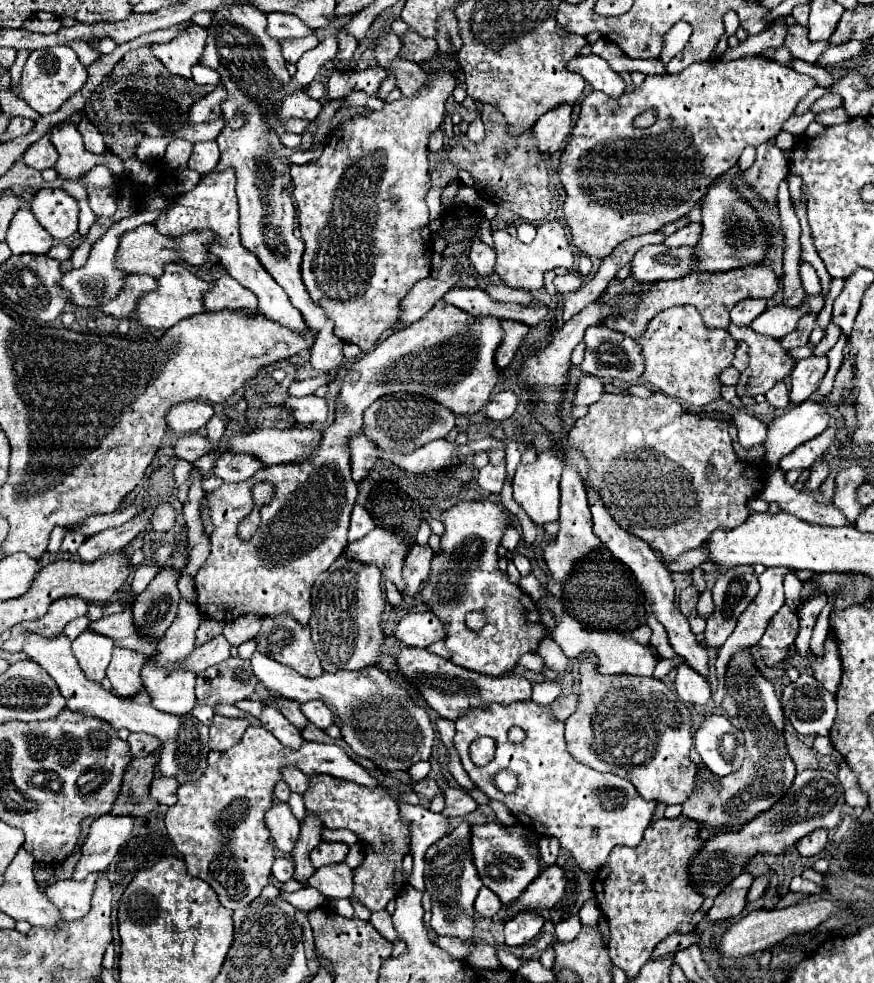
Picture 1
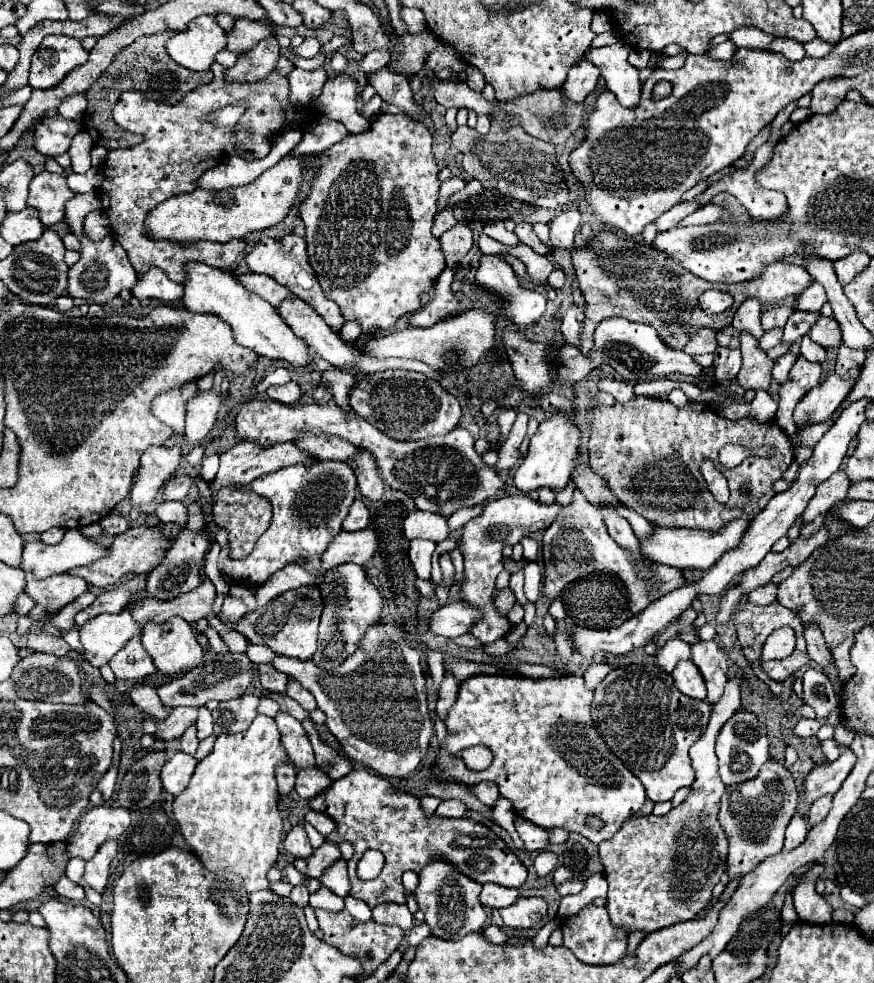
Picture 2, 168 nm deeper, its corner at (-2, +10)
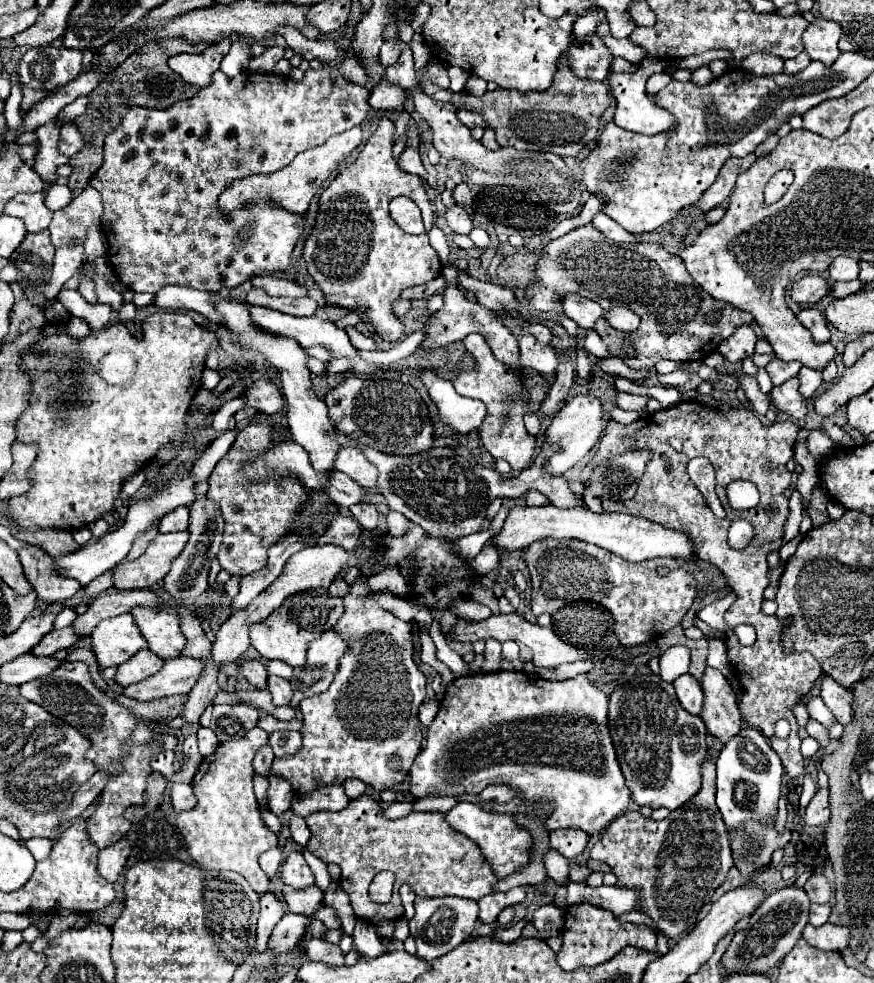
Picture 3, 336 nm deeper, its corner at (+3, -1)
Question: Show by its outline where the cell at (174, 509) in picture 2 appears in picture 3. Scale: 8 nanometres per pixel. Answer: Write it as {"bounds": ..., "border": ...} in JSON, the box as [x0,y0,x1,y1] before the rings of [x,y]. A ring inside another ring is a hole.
{"bounds":[159,506,189,532],"border":[[[181,506],[159,522],[159,532],[183,532],[189,526],[189,508]]]}

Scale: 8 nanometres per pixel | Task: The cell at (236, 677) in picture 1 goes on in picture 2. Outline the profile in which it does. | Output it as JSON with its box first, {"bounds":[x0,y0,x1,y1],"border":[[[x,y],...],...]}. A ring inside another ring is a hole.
{"bounds":[158,653,254,707],"border":[[[226,653],[220,661],[214,661],[214,665],[206,665],[200,669],[192,669],[184,679],[168,681],[166,685],[158,687],[158,697],[164,707],[178,707],[178,705],[190,705],[190,707],[202,707],[210,699],[216,701],[228,701],[234,697],[240,697],[246,687],[250,685],[254,675],[254,665],[248,659],[246,653]]]}

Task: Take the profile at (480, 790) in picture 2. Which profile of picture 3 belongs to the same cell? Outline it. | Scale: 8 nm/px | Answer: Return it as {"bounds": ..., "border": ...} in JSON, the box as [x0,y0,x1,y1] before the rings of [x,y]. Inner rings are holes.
{"bounds":[479,786,513,802],"border":[[[487,786],[481,794],[479,794],[479,798],[483,800],[483,802],[509,802],[511,798],[513,798],[513,792],[507,788],[507,786]]]}

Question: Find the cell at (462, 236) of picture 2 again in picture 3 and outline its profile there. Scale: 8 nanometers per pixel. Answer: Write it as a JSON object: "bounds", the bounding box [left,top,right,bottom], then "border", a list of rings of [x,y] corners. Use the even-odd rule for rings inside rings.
{"bounds":[447,206,473,234],"border":[[[453,206],[447,210],[447,224],[455,234],[469,234],[473,230],[469,216],[459,206]]]}

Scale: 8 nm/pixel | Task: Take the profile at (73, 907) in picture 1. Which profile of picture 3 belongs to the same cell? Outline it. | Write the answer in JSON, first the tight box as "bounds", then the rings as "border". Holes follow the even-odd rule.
{"bounds":[97,840,131,882],"border":[[[119,840],[117,844],[109,846],[109,848],[103,848],[99,852],[99,864],[97,864],[97,872],[109,880],[109,882],[115,882],[117,876],[121,874],[123,866],[125,866],[125,860],[131,852],[131,844],[127,840]]]}

